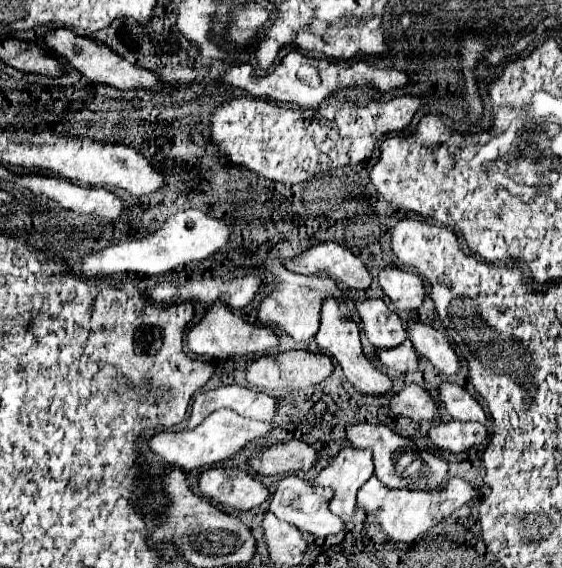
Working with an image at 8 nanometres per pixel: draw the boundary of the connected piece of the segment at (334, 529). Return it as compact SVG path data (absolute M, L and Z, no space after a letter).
M283 477L271 495L269 511L281 521L295 525L301 533L311 533L315 537L337 535L343 529L343 521L329 511L329 499L331 499L331 489L327 487L315 487L299 477Z

